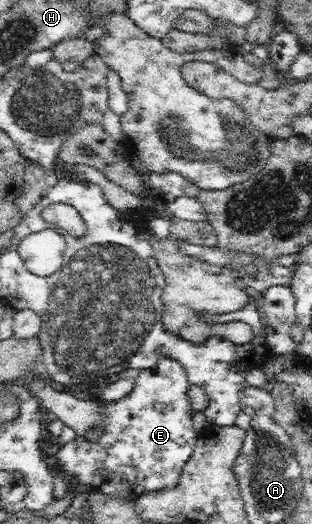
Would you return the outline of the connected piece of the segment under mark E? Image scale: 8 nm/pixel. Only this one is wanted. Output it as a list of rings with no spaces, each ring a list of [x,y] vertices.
[[[161,358],[154,368],[136,372],[132,393],[118,401],[101,402],[105,428],[96,443],[76,436],[62,445],[57,453],[58,469],[92,490],[130,501],[148,491],[174,487],[198,442],[187,395],[190,386],[184,366],[171,358]]]

